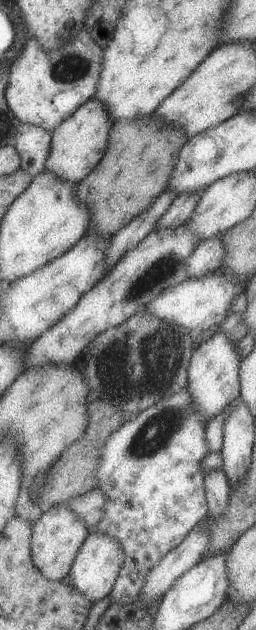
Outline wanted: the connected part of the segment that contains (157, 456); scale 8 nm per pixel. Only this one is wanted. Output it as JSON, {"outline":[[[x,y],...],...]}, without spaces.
{"outline":[[[184,387],[145,408],[108,437],[96,473],[99,480],[97,487],[107,496],[103,519],[97,524],[96,531],[119,540],[125,554],[122,570],[107,596],[110,604],[136,603],[147,576],[160,559],[176,548],[194,526],[209,516],[205,474],[200,467],[200,462],[209,453],[205,432],[205,416],[197,411],[197,404],[193,403],[192,395]]]}

